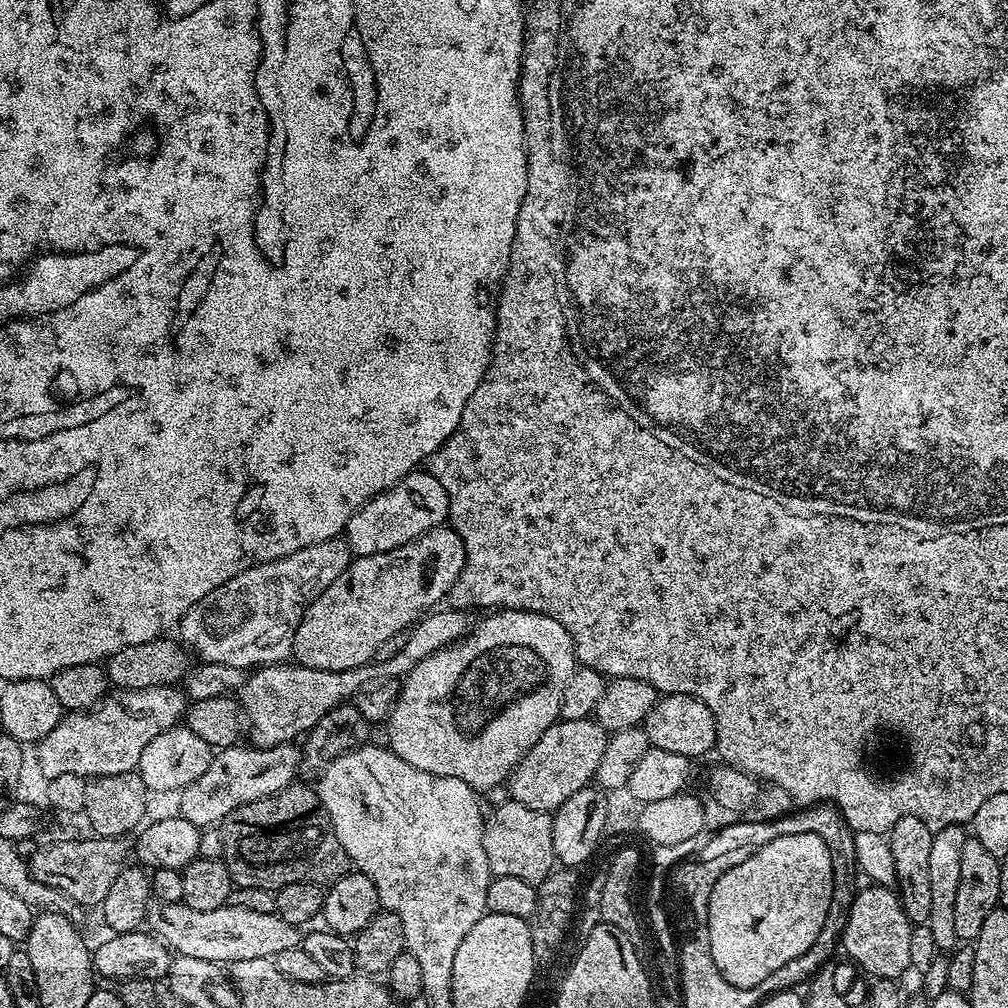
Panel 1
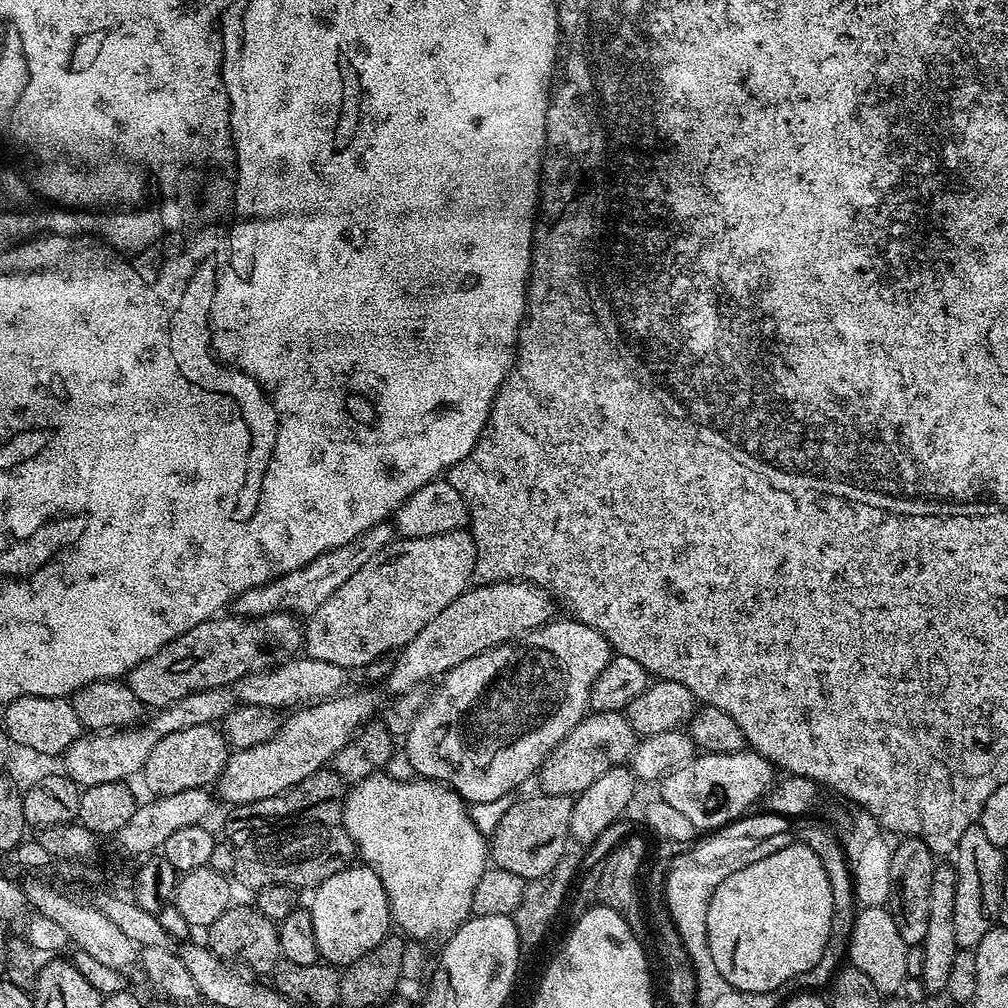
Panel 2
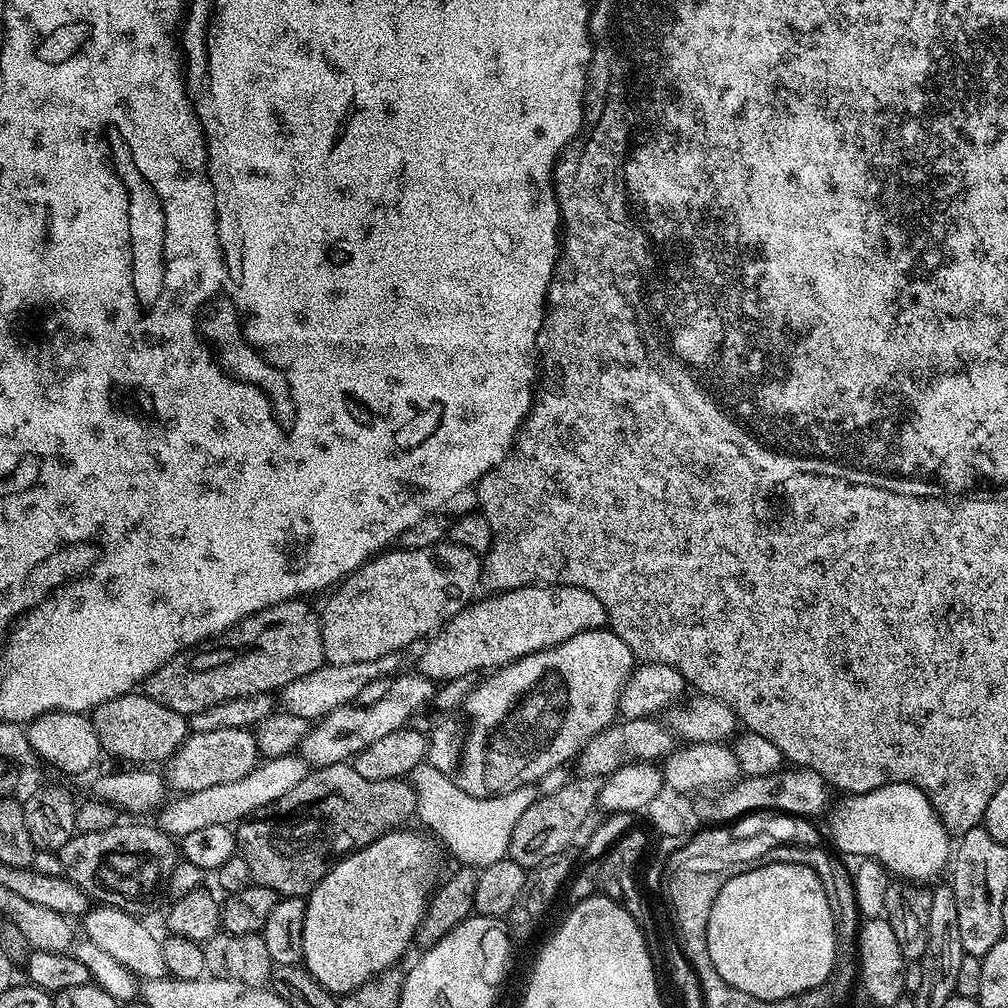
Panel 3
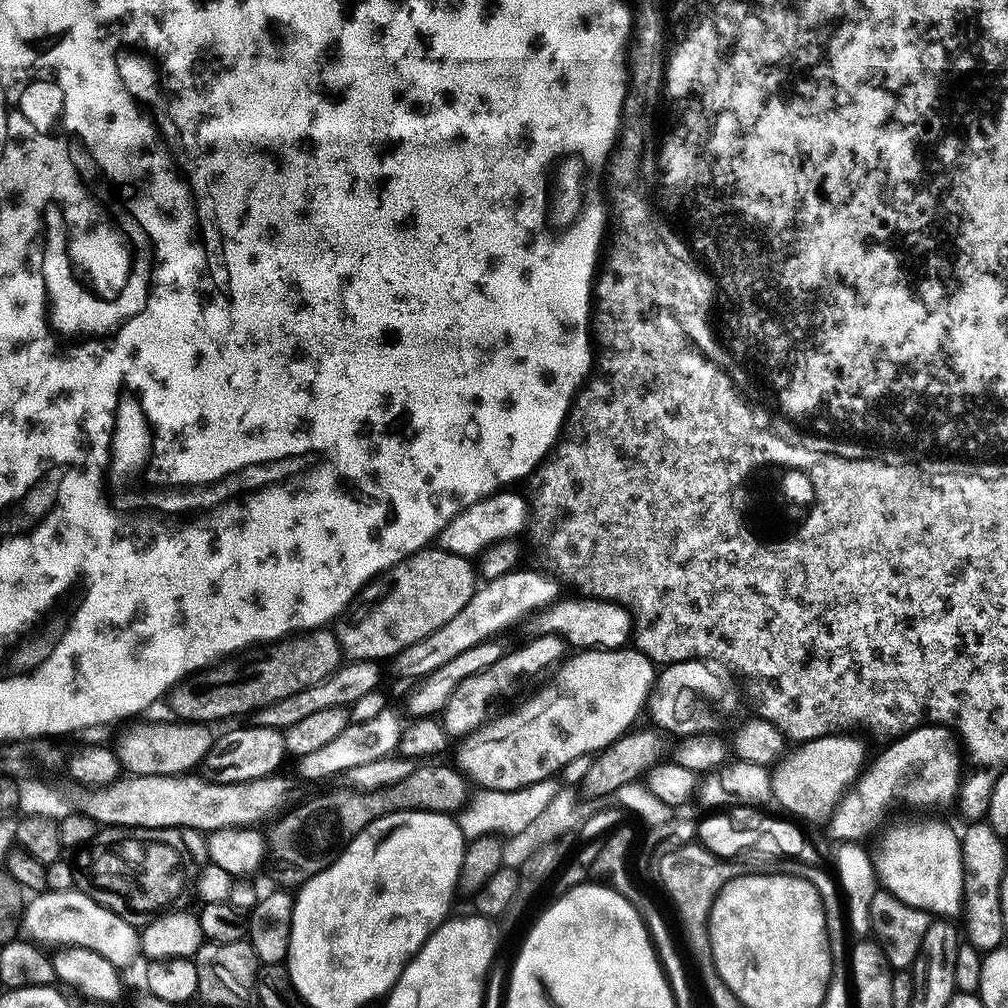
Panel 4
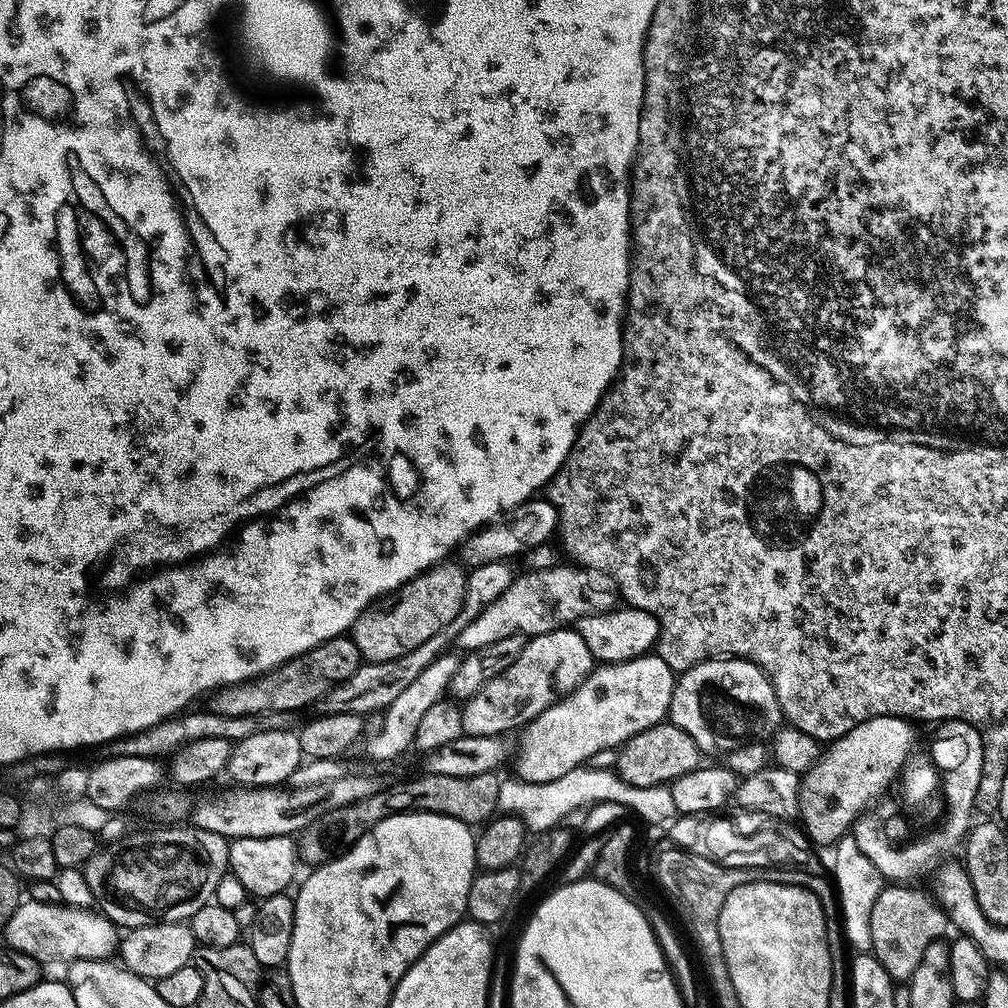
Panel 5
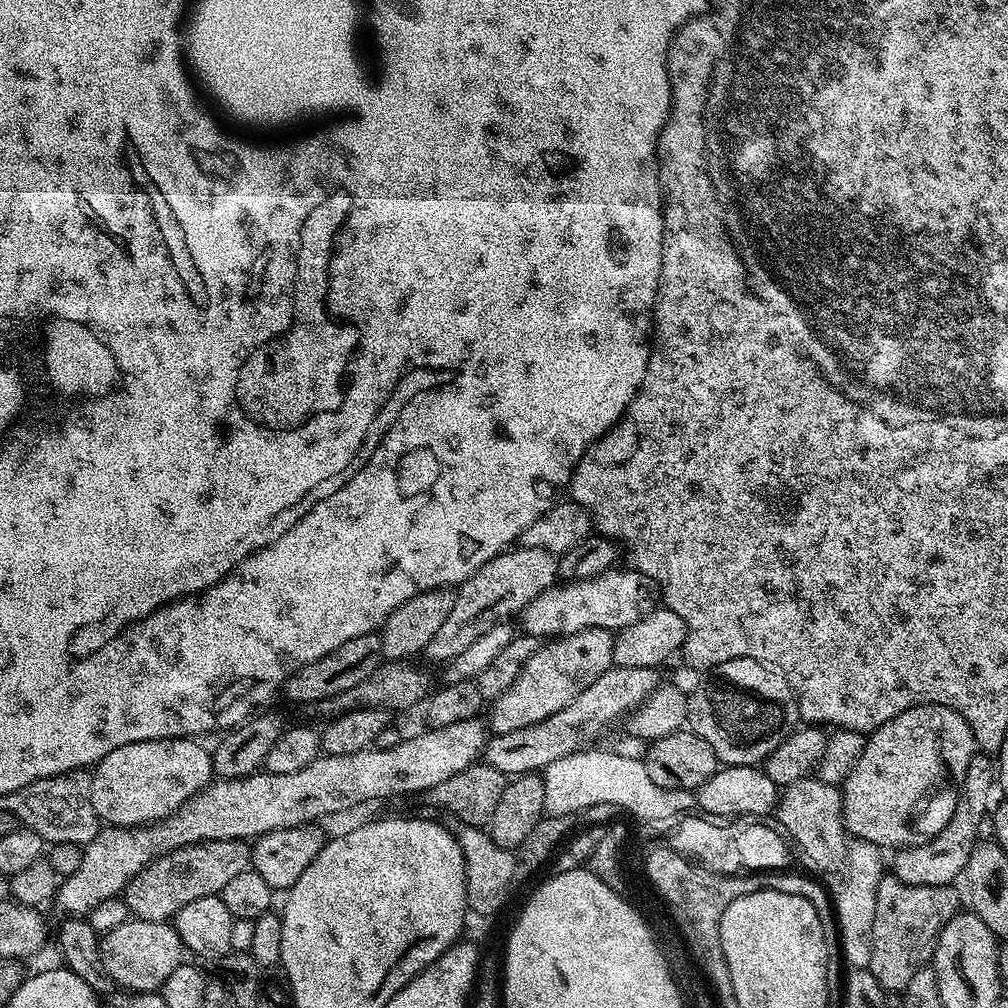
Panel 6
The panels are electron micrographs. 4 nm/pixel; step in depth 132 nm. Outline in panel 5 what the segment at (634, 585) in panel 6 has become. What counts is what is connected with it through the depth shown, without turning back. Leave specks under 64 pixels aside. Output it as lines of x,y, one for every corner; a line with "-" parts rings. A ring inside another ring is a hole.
568,562
550,570
524,570
507,590
486,606
486,610
482,610
482,614
478,614
478,618
474,618
474,622
470,622
470,626
466,626
466,630
462,630
458,644
464,650
482,650
519,632
525,638
531,638
567,628
587,616
612,611
618,604
617,592
614,581
602,570
573,566

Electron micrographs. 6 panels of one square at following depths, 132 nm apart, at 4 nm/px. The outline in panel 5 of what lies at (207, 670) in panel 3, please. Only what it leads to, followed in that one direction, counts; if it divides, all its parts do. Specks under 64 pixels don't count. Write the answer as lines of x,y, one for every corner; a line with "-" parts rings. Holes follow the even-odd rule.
351,635
335,636
332,640
322,642
301,656
288,660
282,666
267,672
265,676
255,680
247,680
243,684
232,684
229,688
219,688
211,693
211,711
218,715
238,716
257,714
266,710
292,710
300,712
311,704
319,705
324,695
334,686
346,682
354,670
362,663
358,646

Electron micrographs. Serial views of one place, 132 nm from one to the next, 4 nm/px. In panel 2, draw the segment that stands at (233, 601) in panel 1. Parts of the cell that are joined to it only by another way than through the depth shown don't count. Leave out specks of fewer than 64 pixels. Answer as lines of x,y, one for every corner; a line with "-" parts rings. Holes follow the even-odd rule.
378,523
358,538
352,539
340,547
335,547
333,551
327,551
326,554
320,554
306,566
299,567
290,574
280,575
278,579
264,583
260,587
252,587
250,590
244,591
234,601
235,613
249,618
282,611
298,616
312,615
314,610
322,606
322,603
326,602
326,599
330,598
339,586
342,586
342,583
346,582
355,571
360,570
374,554
378,554
378,550
382,550
386,545
392,543
395,538
395,527
391,523

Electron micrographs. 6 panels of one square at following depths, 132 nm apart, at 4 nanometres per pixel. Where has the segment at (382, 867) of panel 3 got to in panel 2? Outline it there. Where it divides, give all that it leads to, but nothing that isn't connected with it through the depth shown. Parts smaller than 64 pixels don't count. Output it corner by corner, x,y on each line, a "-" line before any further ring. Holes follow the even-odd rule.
349,866
343,868
338,874
326,878
321,884
316,885
311,893
312,904
312,937
316,943
316,949
320,951
320,960
333,966
347,966
353,964
362,954
374,950
378,942
390,932
390,913
388,911
388,899
386,890
373,868
367,866

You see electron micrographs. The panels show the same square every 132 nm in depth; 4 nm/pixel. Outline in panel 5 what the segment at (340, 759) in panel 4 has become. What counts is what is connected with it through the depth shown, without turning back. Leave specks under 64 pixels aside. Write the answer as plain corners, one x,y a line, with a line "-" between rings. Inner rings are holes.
449,650
434,658
434,662
430,662
430,666
426,666
426,670
422,670
422,674
418,674
418,678
410,682
410,686
406,686
406,690
402,690
402,694
398,694
398,698
394,698
394,702
390,702
390,706
384,709
384,729
368,744
368,752
374,759
392,760
408,747
411,749
415,745
418,722
422,722
422,714
426,714
426,710
430,710
434,702
449,695
454,674
458,674
461,657
454,653
455,651

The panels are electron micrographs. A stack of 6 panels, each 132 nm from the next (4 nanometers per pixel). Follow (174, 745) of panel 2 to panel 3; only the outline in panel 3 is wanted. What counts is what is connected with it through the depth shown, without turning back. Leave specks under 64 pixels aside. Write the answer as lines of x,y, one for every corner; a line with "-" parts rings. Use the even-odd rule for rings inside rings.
247,728
234,730
214,730
213,732
192,732
182,742
180,749
166,761
166,780
169,785
177,788
176,792
197,792
209,786
219,786
221,782
247,781
256,768
256,760
261,759
256,745
255,731

